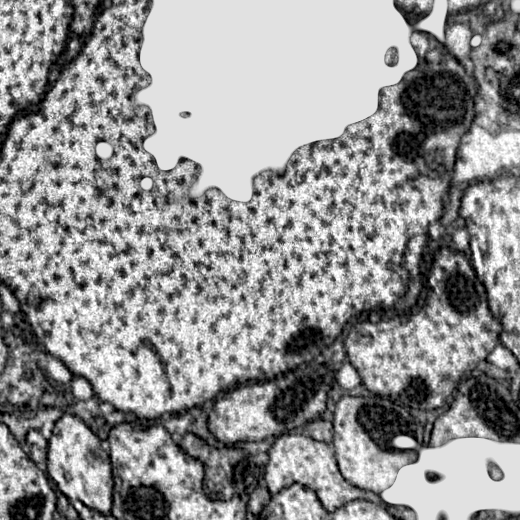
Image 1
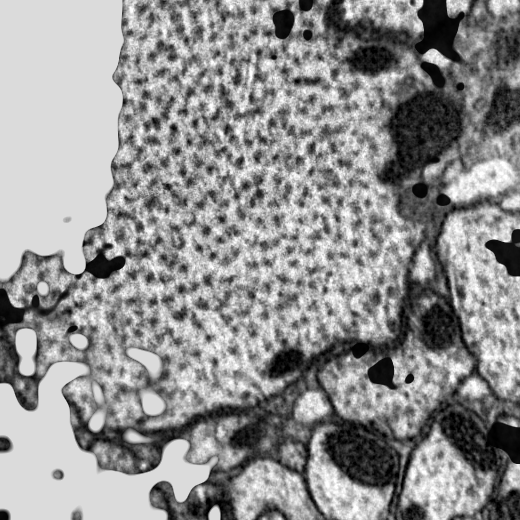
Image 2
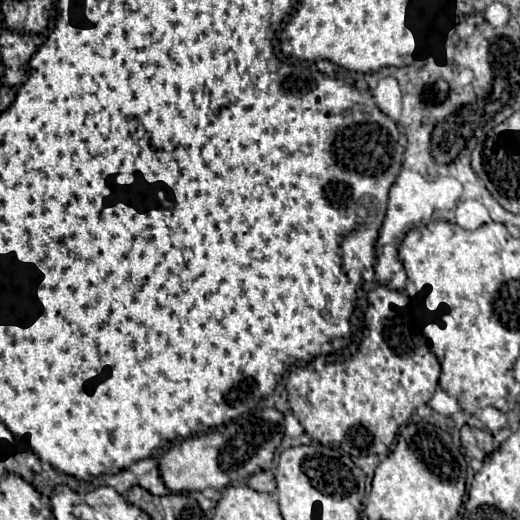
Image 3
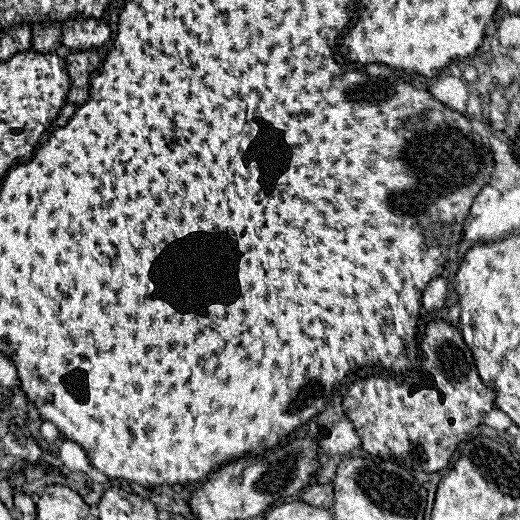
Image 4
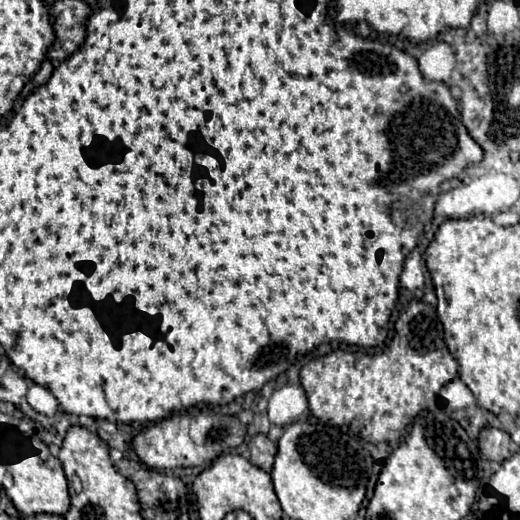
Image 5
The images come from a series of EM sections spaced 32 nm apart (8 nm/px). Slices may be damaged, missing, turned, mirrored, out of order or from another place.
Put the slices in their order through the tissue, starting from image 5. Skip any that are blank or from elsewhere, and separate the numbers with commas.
5, 2, 4, 1, 3

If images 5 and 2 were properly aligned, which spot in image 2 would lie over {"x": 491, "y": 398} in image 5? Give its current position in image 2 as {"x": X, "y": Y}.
{"x": 508, "y": 388}

